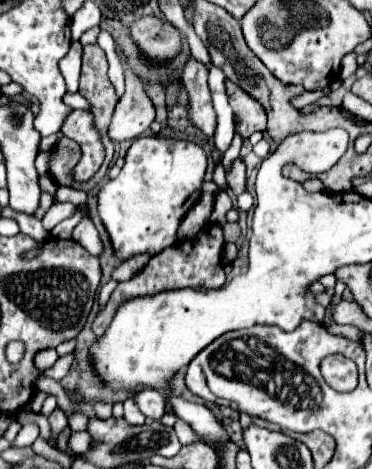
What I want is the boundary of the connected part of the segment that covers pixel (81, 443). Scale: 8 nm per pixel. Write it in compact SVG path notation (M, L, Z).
M72 431L68 437L68 447L74 453L86 451L86 447L90 447L90 435L86 435L86 431Z

